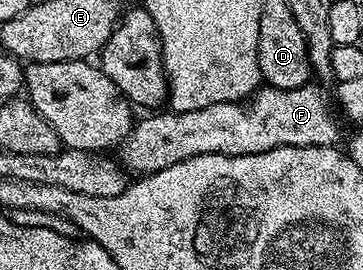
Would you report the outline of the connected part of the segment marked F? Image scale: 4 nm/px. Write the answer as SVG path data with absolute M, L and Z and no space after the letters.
M264 85L238 103L206 105L193 111L164 110L145 114L148 116L133 126L118 148L119 162L129 172L137 171L137 176L152 175L195 155L253 155L279 147L330 147L337 142L336 123L328 116L328 103L315 85L298 89Z

